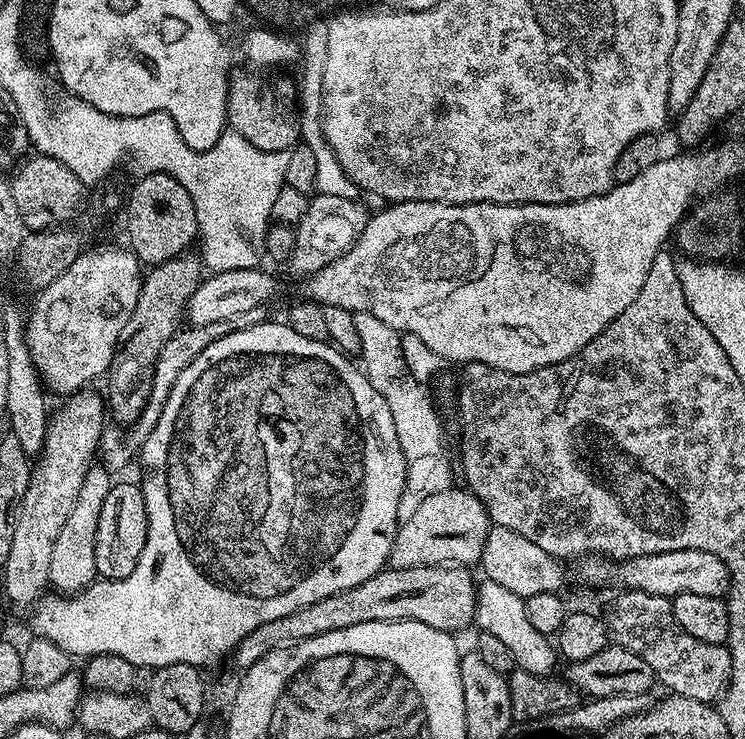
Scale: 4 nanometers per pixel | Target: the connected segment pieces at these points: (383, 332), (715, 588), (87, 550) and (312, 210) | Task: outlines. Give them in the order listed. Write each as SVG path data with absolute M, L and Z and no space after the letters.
M358 312L355 313L355 317L359 341L361 342L358 353L359 363L362 365L362 371L370 382L370 386L374 386L374 390L378 390L382 394L382 398L386 398L386 406L390 406L390 418L394 418L394 430L398 434L398 446L402 446L402 454L406 458L406 482L402 490L402 498L398 502L398 521L401 521L412 517L418 510L418 505L424 499L430 498L430 494L439 494L440 491L453 487L452 464L454 468L454 460L453 457L452 460L448 457L448 452L444 449L444 428L440 425L442 416L430 395L429 389L421 381L416 380L414 374L410 374L410 370L406 366L406 358L402 354L402 342L400 341L401 333L386 326L386 322L374 318L374 314Z
M670 550L662 554L635 556L615 564L599 554L589 554L579 561L580 576L588 584L612 584L620 579L620 588L669 598L678 594L706 594L723 597L728 591L726 562L706 550Z
M103 466L89 468L86 478L82 478L78 498L74 498L74 507L71 508L70 515L66 517L66 523L62 525L62 531L58 533L54 550L50 554L48 583L57 593L83 592L97 579L94 546L98 538L98 518L102 514L102 505L106 502L106 494L110 494L113 483L113 473Z
M316 194L307 201L305 212L294 224L294 250L291 258L286 261L287 267L292 267L294 275L300 276L299 278L310 277L322 270L322 266L330 266L330 262L350 250L352 243L368 225L369 209L364 209L360 203L359 199L333 194Z

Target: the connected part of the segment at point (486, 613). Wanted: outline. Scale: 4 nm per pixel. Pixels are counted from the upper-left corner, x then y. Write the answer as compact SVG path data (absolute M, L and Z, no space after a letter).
M485 579L483 583L476 589L475 627L481 632L489 632L500 638L506 650L514 656L516 668L539 676L553 675L557 670L552 659L557 659L557 649L553 641L534 630L530 618L526 618L525 597L506 590L506 586L498 586L498 582L493 580Z

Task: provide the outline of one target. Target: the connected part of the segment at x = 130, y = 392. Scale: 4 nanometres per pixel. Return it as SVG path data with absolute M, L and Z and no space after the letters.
M192 255L175 256L147 269L140 282L138 303L134 305L126 326L122 326L122 334L118 334L118 342L114 346L112 361L106 373L106 408L111 419L113 416L123 426L135 422L147 406L158 354L162 346L166 346L166 342L177 335L176 323L182 320L190 294L200 285L202 260L199 255Z

